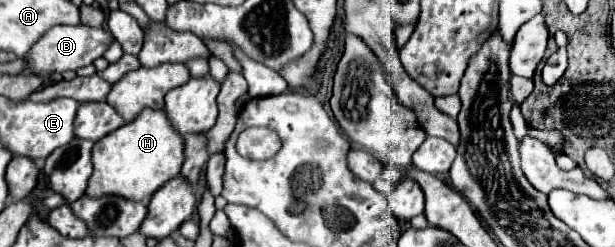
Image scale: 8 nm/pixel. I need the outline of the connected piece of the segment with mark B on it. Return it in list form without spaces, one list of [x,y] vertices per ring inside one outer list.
[[[84,24],[54,26],[28,52],[30,68],[26,72],[44,76],[48,72],[64,72],[64,70],[76,70],[80,66],[88,66],[96,58],[100,58],[110,48],[112,42],[114,42],[114,36],[104,26],[100,26],[100,28],[92,28],[92,26],[84,26]]]

